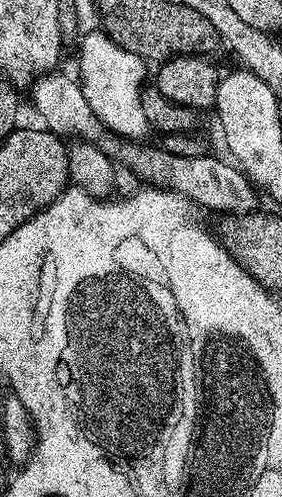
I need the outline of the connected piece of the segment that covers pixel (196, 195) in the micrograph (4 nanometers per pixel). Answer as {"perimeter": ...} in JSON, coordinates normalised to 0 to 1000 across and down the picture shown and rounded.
{"perimeter":[[[142,147],[103,173],[124,221],[152,235],[149,252],[184,270],[213,274],[241,274],[238,270],[245,270],[252,274],[241,276],[255,280],[323,286],[333,294],[348,294],[351,304],[379,312],[383,318],[418,320],[426,328],[436,324],[465,342],[493,340],[496,354],[521,364],[511,368],[582,382],[624,382],[628,388],[674,398],[702,416],[727,414],[741,423],[798,423],[791,427],[812,435],[887,431],[908,421],[911,384],[844,334],[816,324],[805,328],[787,326],[777,318],[759,318],[759,308],[748,306],[727,314],[645,318],[642,314],[613,314],[553,292],[550,296],[493,296],[479,288],[489,284],[479,282],[426,284],[365,252],[362,241],[330,225],[330,217],[316,217],[294,191],[291,171],[262,155],[252,159],[245,151],[209,147]]]}

